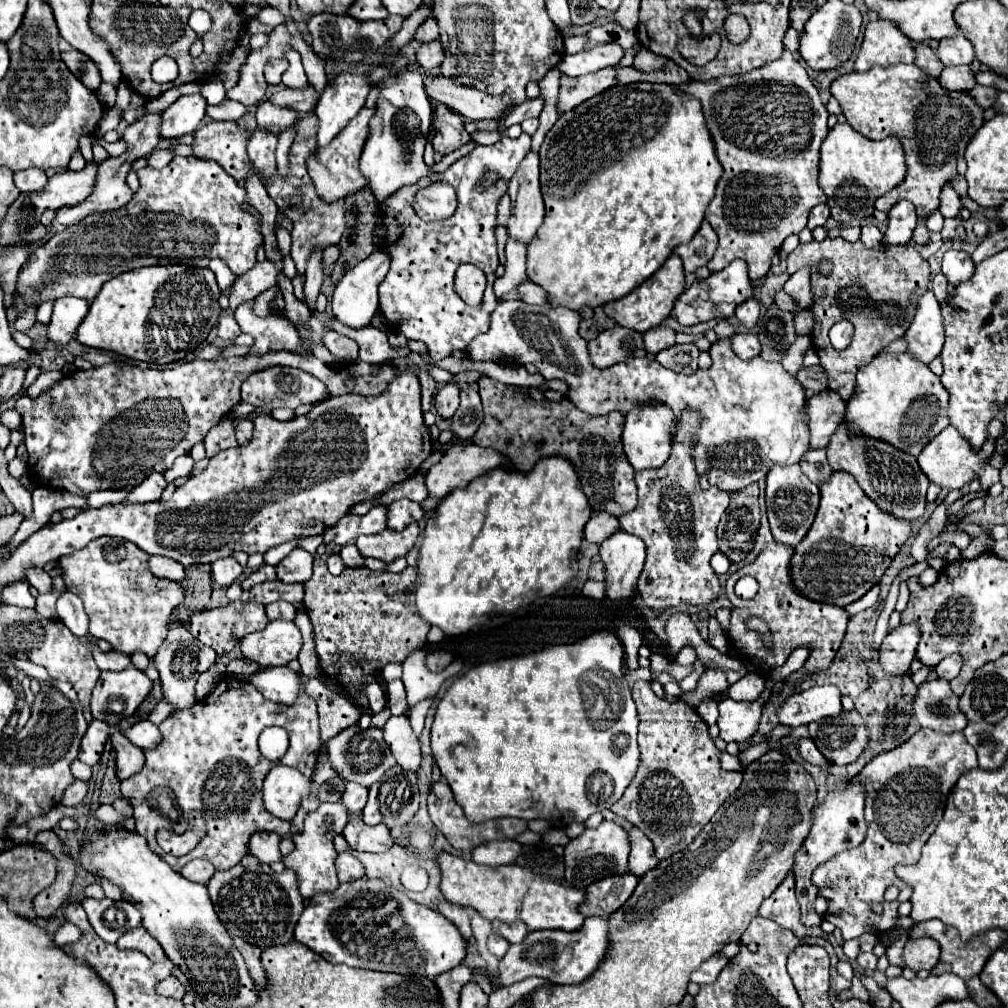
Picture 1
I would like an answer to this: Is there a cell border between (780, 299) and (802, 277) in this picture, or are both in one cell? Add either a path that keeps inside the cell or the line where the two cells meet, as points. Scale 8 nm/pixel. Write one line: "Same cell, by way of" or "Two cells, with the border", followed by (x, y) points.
Two cells, with the border (783, 290), (786, 293), (788, 293), (788, 295), (791, 295), (794, 298), (794, 301), (797, 305), (797, 310)

